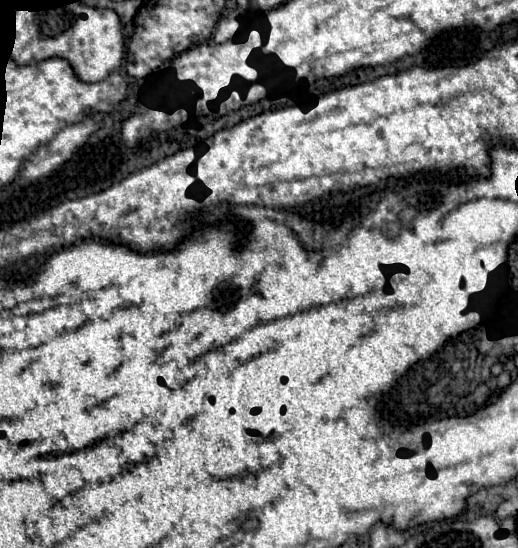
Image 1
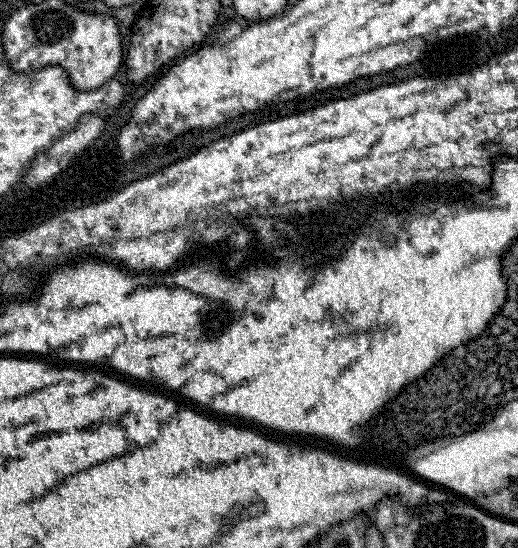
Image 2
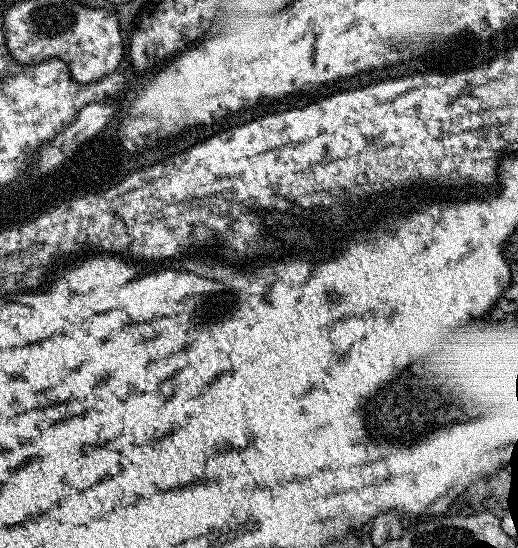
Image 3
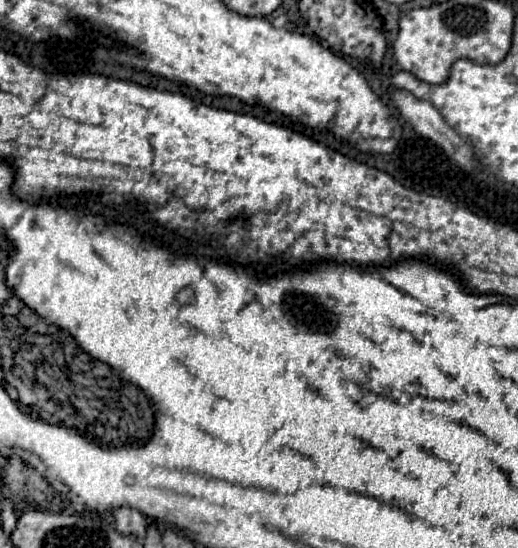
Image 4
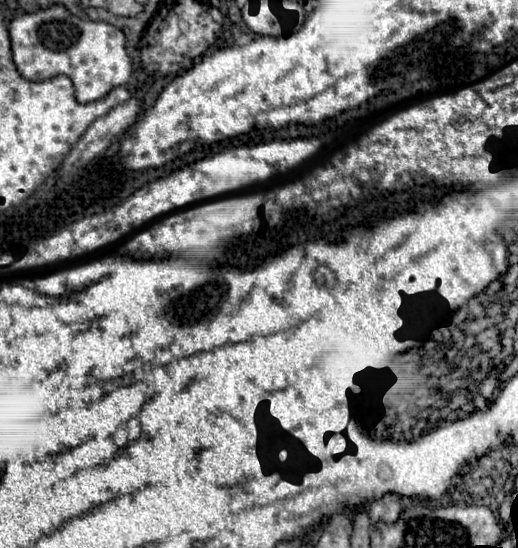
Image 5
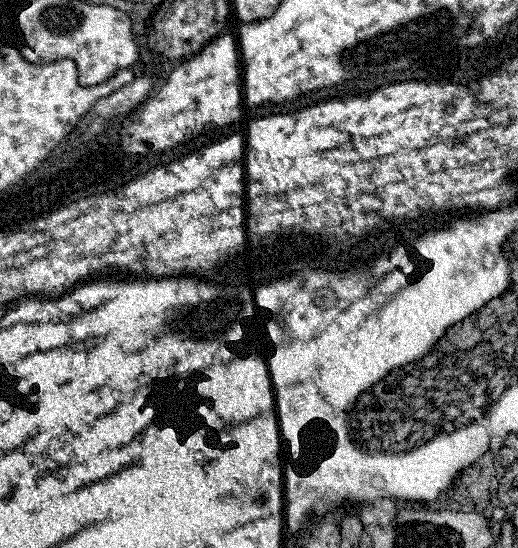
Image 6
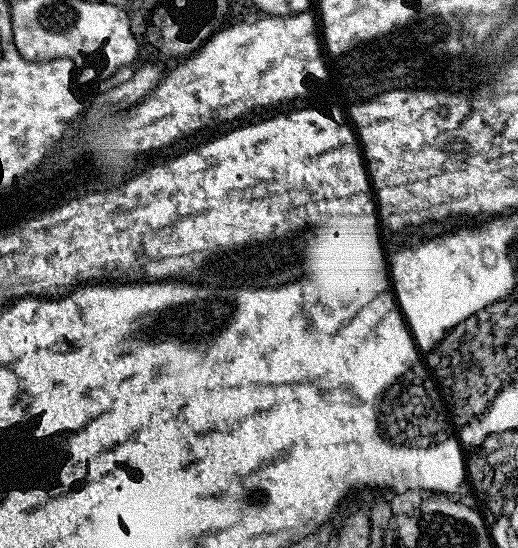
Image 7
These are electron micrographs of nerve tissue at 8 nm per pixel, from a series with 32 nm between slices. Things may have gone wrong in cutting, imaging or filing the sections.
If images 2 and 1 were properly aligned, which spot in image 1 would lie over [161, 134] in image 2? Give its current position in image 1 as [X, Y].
[163, 126]

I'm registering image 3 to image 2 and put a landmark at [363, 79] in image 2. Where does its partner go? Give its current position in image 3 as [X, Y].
[365, 71]

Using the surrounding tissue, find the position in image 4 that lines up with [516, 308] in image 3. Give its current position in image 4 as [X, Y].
[1, 308]

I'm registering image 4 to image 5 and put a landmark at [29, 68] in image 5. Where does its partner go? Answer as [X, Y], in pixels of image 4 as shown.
[494, 52]

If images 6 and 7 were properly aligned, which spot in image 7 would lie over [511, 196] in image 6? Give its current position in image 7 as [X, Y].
[512, 197]

